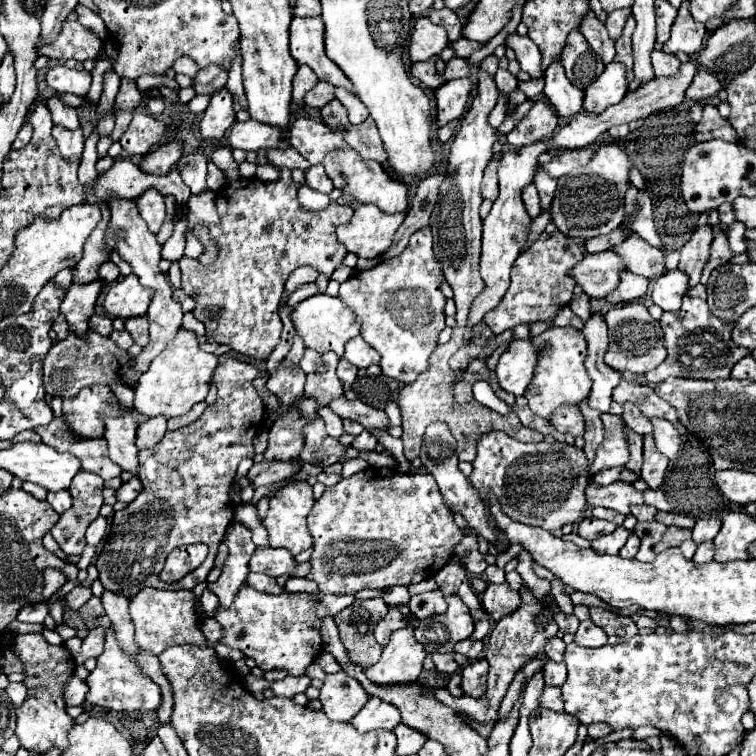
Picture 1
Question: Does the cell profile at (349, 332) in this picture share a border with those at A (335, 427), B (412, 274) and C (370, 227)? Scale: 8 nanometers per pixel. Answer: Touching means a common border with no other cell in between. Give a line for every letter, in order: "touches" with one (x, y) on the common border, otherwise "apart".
A: apart
B: touches (352, 310)
C: apart

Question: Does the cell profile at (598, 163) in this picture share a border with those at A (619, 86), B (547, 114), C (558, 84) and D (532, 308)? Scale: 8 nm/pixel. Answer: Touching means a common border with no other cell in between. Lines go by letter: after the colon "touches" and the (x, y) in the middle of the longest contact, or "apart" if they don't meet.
A: apart
B: apart
C: apart
D: touches (563, 232)

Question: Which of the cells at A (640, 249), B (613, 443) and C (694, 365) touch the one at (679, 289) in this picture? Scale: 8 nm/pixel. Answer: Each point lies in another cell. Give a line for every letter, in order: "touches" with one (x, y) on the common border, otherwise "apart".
A: touches (660, 276)
B: apart
C: touches (678, 307)

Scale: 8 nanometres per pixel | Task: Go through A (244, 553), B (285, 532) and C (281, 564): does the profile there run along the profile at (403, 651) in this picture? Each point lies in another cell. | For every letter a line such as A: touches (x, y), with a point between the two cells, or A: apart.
A: apart
B: apart
C: apart

